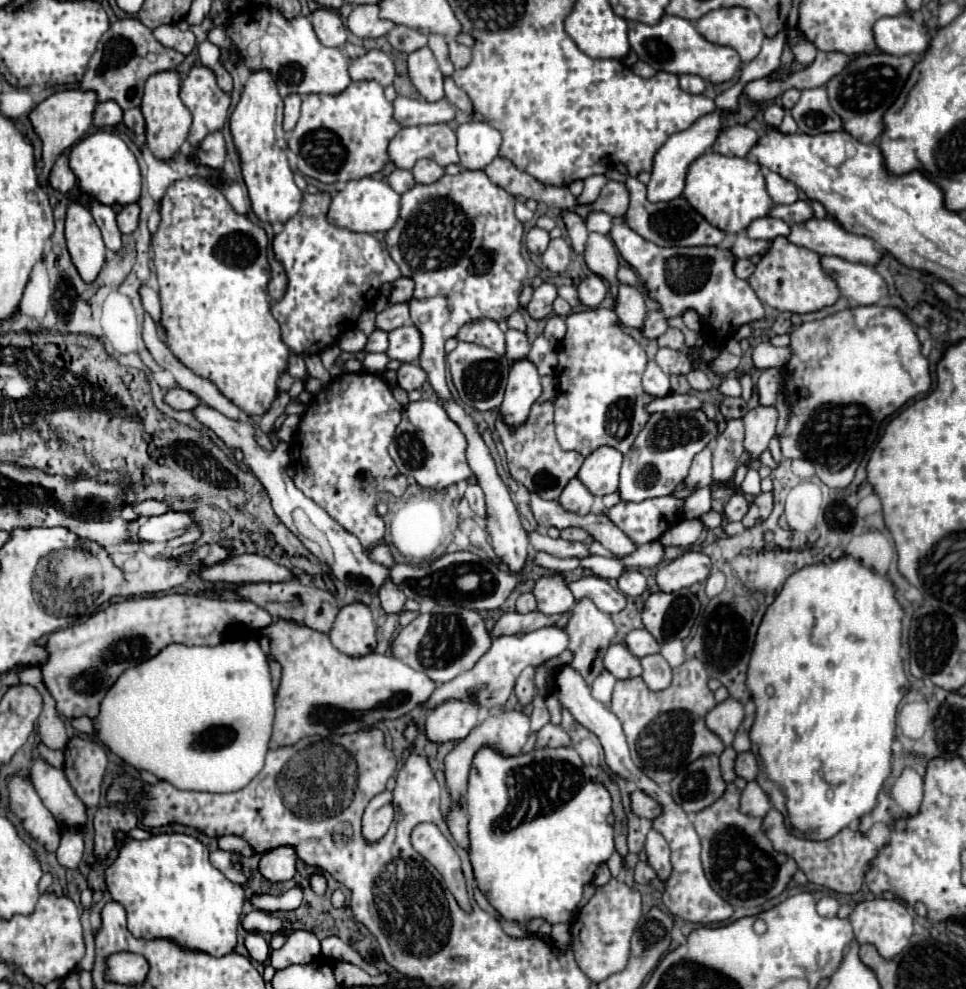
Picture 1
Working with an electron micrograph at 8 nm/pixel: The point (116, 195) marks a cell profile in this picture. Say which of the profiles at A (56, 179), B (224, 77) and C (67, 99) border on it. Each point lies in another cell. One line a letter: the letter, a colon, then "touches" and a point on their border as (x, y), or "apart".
A: touches (71, 169)
B: apart
C: touches (78, 141)

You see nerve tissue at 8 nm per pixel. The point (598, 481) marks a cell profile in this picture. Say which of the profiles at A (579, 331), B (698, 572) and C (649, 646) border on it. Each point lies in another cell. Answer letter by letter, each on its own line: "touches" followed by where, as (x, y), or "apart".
A: touches (606, 446)
B: apart
C: apart

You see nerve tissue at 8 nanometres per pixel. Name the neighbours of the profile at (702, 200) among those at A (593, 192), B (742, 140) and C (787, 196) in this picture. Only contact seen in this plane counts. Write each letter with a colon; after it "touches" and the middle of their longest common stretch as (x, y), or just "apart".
A: apart
B: touches (727, 155)
C: touches (766, 188)

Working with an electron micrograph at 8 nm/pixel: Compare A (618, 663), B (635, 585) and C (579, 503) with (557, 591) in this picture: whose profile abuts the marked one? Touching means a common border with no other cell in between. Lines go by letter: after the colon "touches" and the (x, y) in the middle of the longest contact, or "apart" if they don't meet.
A: apart
B: apart
C: apart

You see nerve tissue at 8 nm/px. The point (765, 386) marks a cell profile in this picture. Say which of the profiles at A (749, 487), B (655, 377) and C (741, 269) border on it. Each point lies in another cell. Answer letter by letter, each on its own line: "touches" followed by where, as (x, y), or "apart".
A: apart
B: apart
C: apart

